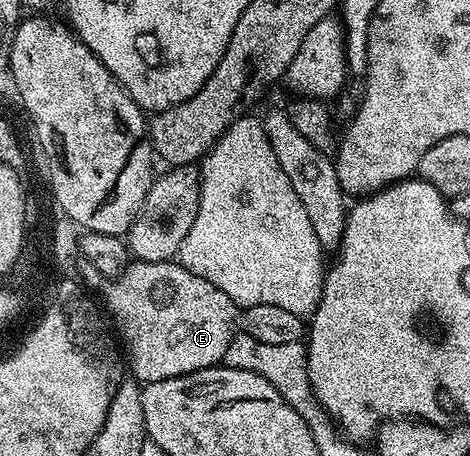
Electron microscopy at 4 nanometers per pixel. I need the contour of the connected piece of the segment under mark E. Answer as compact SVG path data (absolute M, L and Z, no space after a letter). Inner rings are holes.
M131 262L115 277L105 280L104 301L114 319L117 336L131 376L141 384L187 375L202 368L217 366L239 332L237 303L210 281L191 274L182 264L168 262Z

